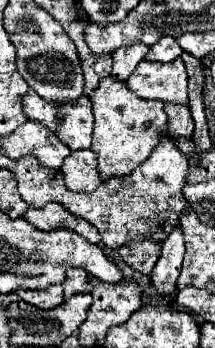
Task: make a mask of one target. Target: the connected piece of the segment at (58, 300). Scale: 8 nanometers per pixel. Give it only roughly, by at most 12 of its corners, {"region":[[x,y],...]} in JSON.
{"region":[[63,288],[17,290],[19,298],[49,310],[63,304]]}

